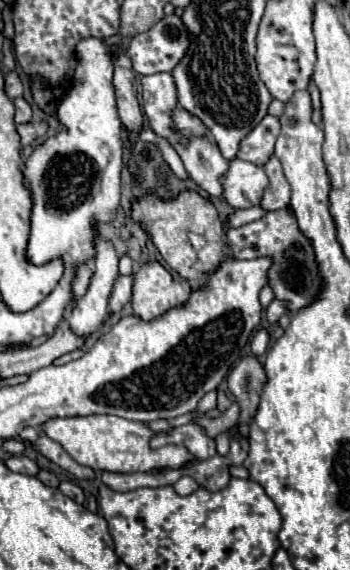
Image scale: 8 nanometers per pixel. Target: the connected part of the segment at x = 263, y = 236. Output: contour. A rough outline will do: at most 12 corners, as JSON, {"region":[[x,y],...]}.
{"region":[[284,207],[228,229],[236,259],[268,257],[268,285],[290,315],[314,303],[322,275]]}

